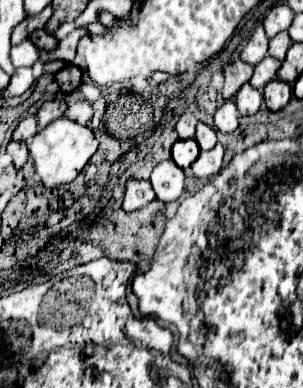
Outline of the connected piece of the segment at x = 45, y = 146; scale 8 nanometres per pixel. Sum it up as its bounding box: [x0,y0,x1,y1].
[28,118,98,188]

